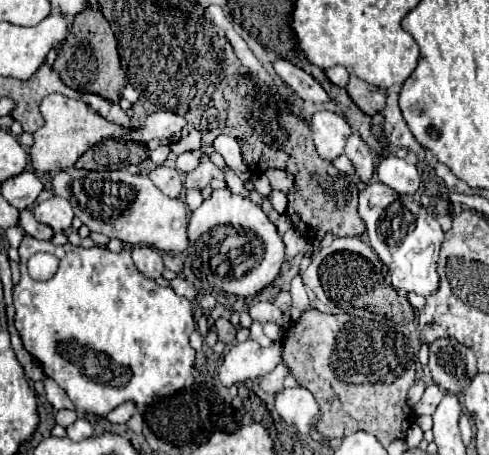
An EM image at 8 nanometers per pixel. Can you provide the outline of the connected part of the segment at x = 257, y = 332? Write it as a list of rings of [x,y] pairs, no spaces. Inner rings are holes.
[[[253,321],[253,325],[251,325],[251,329],[249,329],[251,333],[249,333],[249,339],[253,339],[253,341],[257,341],[261,347],[269,347],[269,345],[273,345],[273,341],[263,333],[263,327],[261,327],[261,323],[257,323],[257,321]]]

